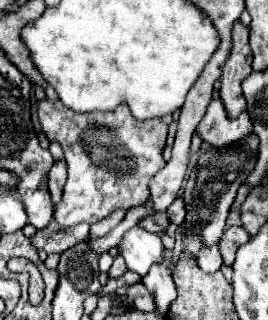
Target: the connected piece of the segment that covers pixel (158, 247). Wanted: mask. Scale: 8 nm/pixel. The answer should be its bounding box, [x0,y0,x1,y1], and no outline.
[118,225,164,277]

